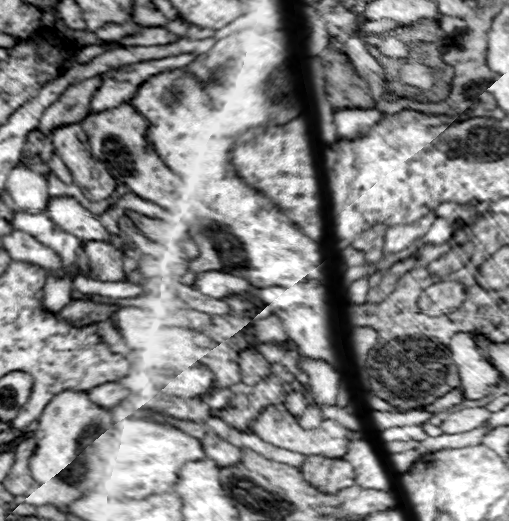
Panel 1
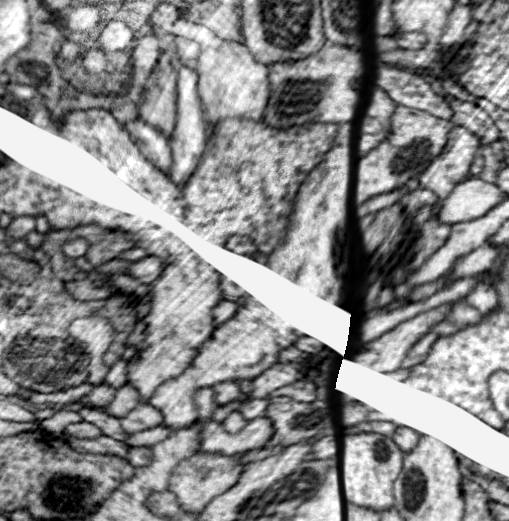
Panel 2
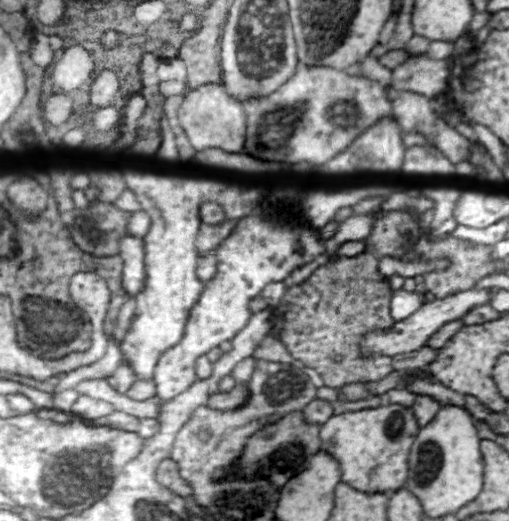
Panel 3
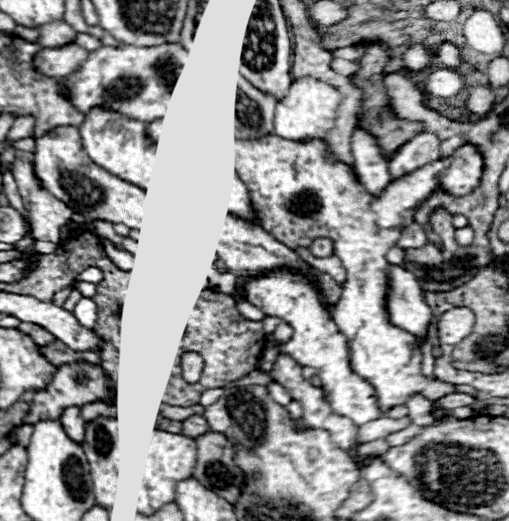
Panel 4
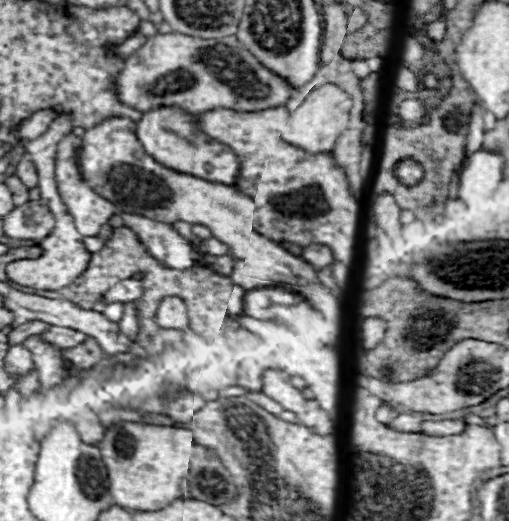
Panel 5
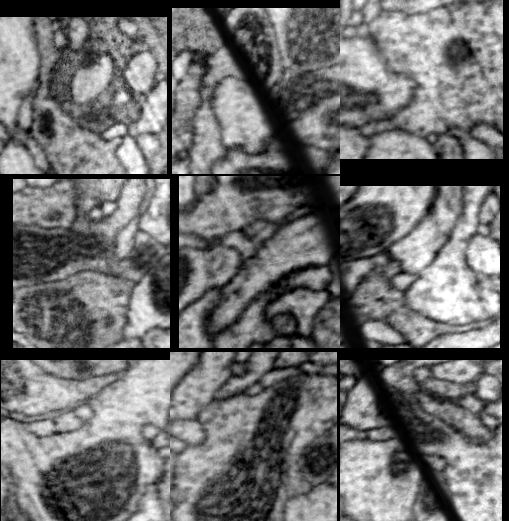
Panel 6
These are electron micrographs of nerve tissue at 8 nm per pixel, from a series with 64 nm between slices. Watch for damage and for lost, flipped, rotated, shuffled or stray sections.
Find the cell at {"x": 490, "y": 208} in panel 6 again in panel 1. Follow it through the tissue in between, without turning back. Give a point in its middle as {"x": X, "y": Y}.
{"x": 71, "y": 108}

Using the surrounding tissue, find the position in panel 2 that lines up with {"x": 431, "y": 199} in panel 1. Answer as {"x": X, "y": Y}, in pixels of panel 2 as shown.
{"x": 46, "y": 215}

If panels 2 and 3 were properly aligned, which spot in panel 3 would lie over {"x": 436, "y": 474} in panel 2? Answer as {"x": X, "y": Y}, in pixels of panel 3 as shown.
{"x": 455, "y": 439}

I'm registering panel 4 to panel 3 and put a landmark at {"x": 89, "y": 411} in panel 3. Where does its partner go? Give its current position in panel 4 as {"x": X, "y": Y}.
{"x": 452, "y": 420}

